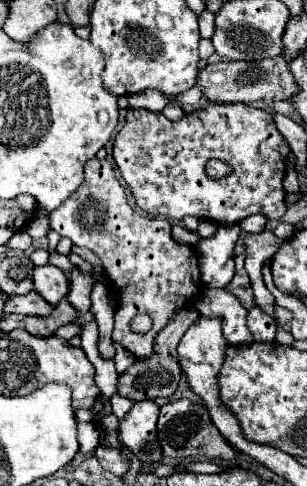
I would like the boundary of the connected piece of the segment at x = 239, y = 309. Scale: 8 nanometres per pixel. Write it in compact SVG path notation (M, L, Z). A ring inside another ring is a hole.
M208 288L200 294L194 308L202 316L216 316L222 320L222 334L226 334L228 344L251 344L254 342L246 326L246 308L226 290Z

